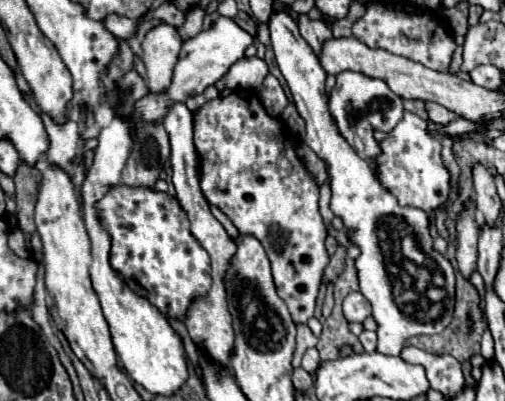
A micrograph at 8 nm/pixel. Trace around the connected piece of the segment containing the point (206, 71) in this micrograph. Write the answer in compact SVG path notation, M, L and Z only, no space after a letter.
M219 18L211 30L201 32L199 36L183 42L171 88L165 90L163 94L147 94L145 98L141 98L137 102L137 114L141 114L141 118L149 122L161 122L161 118L165 116L165 110L169 110L173 102L185 102L189 96L201 94L207 86L215 84L229 70L233 62L243 58L245 48L249 44L253 44L253 36L249 32L239 28L231 18Z

